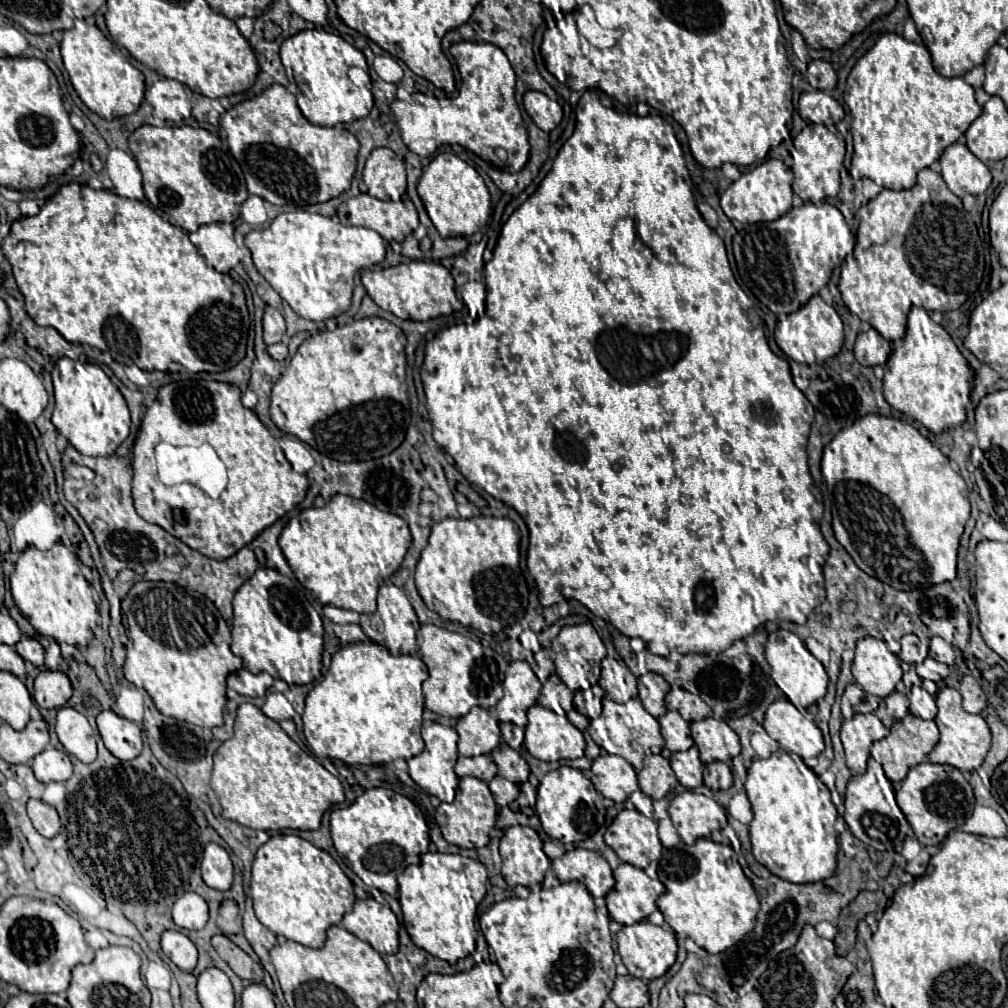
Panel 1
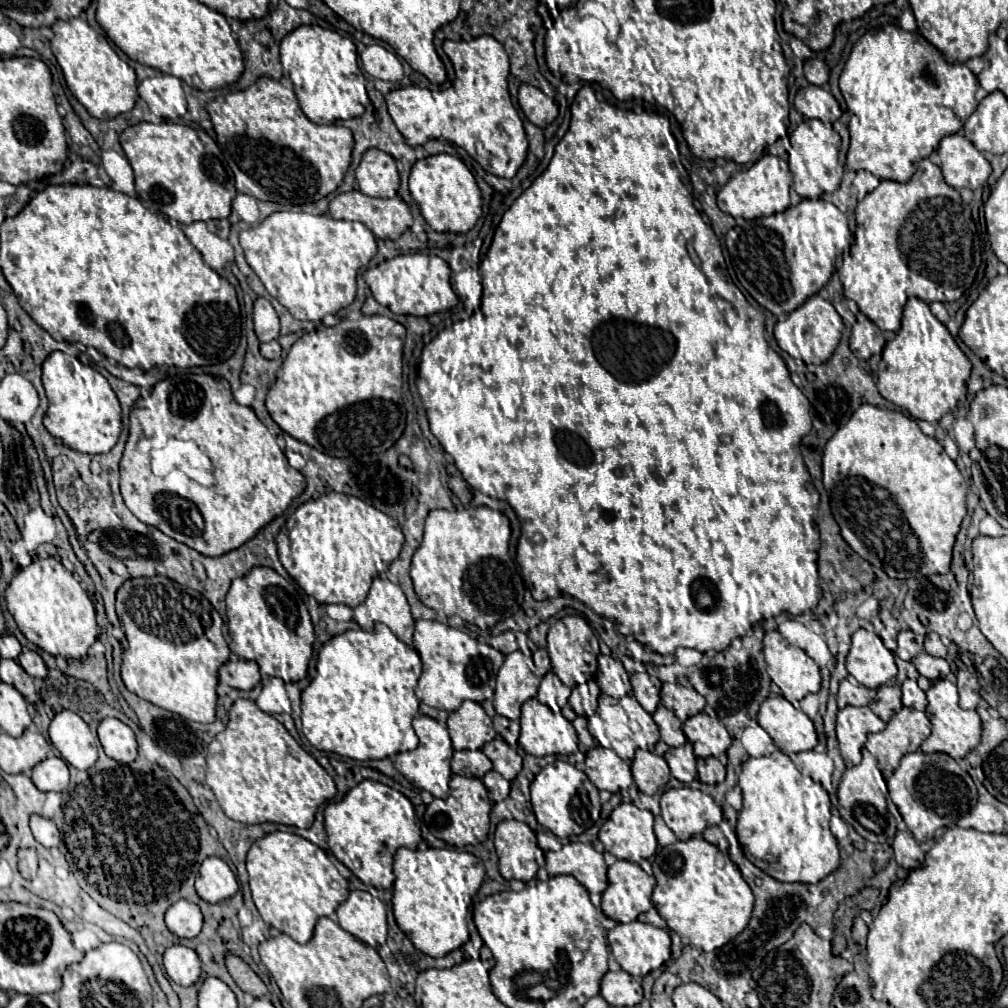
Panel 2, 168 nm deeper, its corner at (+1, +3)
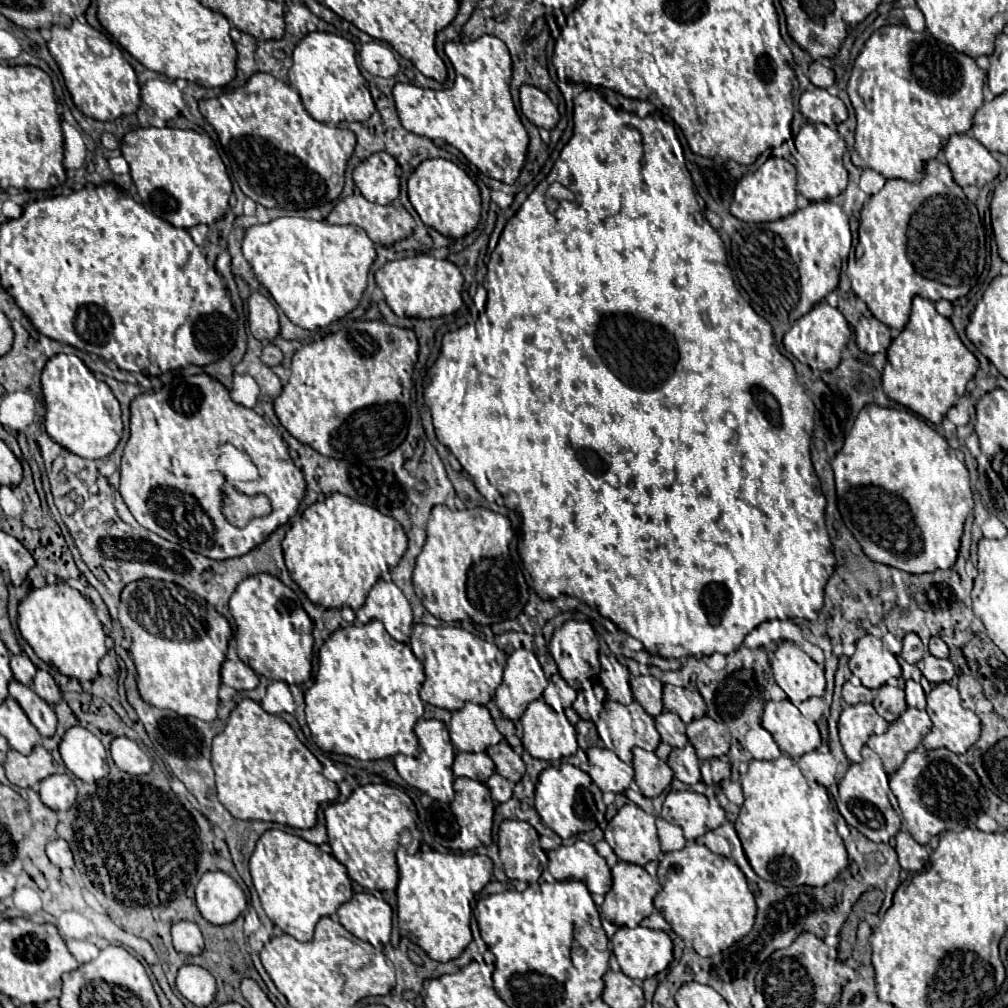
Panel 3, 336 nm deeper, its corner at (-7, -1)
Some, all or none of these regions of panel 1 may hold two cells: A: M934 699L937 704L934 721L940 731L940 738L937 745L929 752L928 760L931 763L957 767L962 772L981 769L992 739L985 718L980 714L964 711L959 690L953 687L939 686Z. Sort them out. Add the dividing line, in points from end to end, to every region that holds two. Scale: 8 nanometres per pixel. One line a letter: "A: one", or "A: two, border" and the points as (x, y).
A: one

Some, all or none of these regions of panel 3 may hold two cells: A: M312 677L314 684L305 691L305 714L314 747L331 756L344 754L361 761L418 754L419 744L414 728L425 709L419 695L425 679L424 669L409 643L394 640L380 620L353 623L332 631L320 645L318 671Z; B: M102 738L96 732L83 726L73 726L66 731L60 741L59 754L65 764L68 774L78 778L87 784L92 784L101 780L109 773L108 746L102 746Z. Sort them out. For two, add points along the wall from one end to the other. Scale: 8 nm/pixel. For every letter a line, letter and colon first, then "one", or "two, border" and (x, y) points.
A: one
B: one

